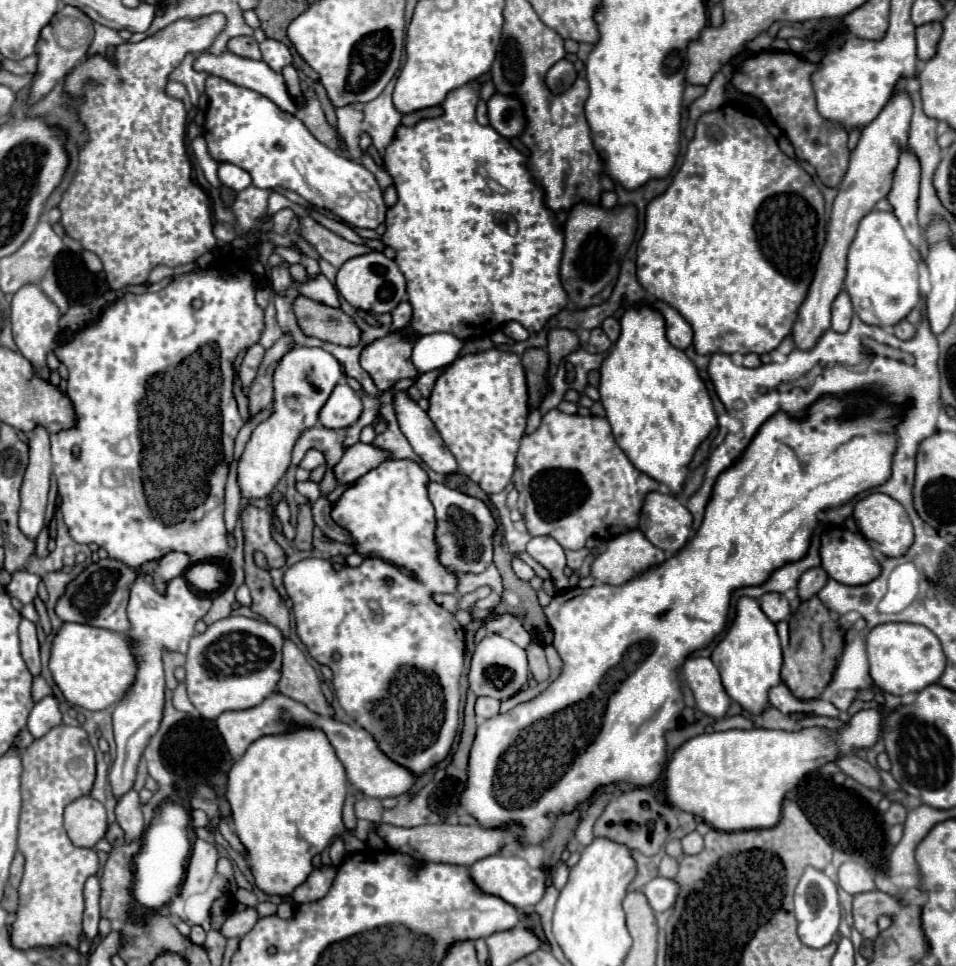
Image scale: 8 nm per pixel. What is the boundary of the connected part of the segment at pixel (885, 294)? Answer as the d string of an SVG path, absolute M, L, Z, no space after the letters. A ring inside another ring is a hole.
M872 210L862 218L856 238L848 250L848 274L844 288L852 298L854 312L864 324L890 328L904 320L920 302L918 260L892 212Z

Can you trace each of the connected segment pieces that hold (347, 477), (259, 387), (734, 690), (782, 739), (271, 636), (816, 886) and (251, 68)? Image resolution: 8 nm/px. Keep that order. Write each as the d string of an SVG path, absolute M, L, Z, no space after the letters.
M358 442L358 444L354 444L354 446L350 446L346 450L346 454L342 456L342 460L334 468L334 474L336 474L336 478L338 478L340 484L356 482L366 472L370 472L372 468L380 466L388 458L390 458L390 452L388 450L378 448L374 444Z
M284 334L278 338L278 342L266 350L266 356L262 360L262 366L258 370L256 380L248 388L248 400L250 400L250 414L260 412L262 408L268 408L272 404L272 376L276 370L276 364L282 360L282 356L296 346L292 334Z
M740 598L736 618L726 632L724 640L718 642L718 646L712 652L712 662L720 670L722 684L728 692L728 696L738 702L746 712L758 716L768 704L768 690L780 684L780 672L782 668L782 648L776 626L768 620L768 616L762 612L758 600L754 598Z
M874 708L856 712L844 726L836 730L828 728L802 728L796 732L784 730L726 730L726 732L712 732L700 734L688 742L684 742L672 756L666 766L666 794L670 804L678 810L690 812L716 830L734 832L734 830L754 830L754 828L772 828L780 820L782 800L784 796L796 788L802 778L826 762L836 762L840 756L856 754L860 748L872 748L880 734L882 714Z
M228 616L222 618L206 628L202 634L194 634L190 640L190 648L186 652L186 684L188 684L188 698L196 706L202 718L216 720L226 710L246 710L258 706L266 696L270 696L280 680L280 666L282 666L282 632L268 624L254 618L244 616Z
M808 866L796 886L794 896L796 906L796 920L798 920L798 936L810 948L824 948L828 946L838 934L840 922L840 904L838 904L838 888L836 884L818 868Z
M200 52L196 54L194 58L194 70L196 72L204 72L208 76L218 76L222 80L228 80L236 86L244 86L244 88L250 88L250 90L256 90L264 96L268 96L274 104L278 104L284 112L288 114L294 114L298 110L298 104L294 102L294 98L288 94L286 90L286 84L284 84L284 78L282 74L274 72L272 68L268 68L266 62L256 62L256 60L250 60L250 58L242 58L242 56L236 56L232 52L224 52L224 54L210 54L210 52Z

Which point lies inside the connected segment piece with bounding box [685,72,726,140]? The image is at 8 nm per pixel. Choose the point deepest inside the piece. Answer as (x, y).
(714, 98)

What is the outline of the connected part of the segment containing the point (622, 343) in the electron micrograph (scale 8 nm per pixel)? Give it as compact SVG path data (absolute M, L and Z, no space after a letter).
M630 308L624 312L620 326L622 334L600 368L600 402L606 410L616 444L624 450L630 462L656 482L666 484L672 494L678 494L684 488L688 464L692 462L696 448L708 438L712 428L716 428L716 412L710 394L690 358L666 340L664 318L656 310Z

